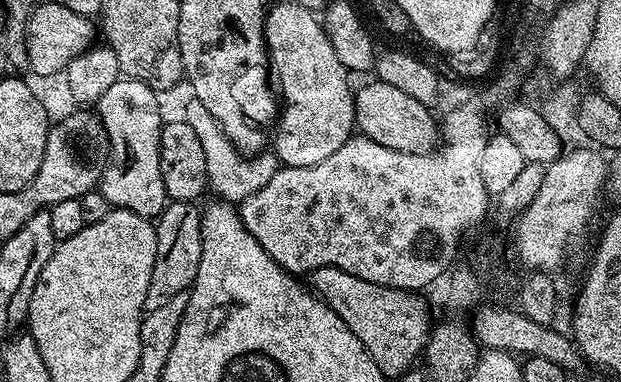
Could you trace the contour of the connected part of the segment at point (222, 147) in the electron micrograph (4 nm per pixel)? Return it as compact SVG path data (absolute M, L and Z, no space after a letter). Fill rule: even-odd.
M194 97L189 98L182 109L184 123L190 125L190 129L194 129L198 142L202 145L202 154L206 157L208 185L211 194L216 194L213 196L219 197L223 202L239 205L254 193L258 193L258 189L262 189L262 185L266 185L266 181L270 181L270 177L274 177L274 173L280 171L282 164L274 153L261 153L251 157L243 155L232 144L230 137L222 133L222 125L214 121L213 114L210 113L210 109L206 109L206 105L202 105L202 101Z

